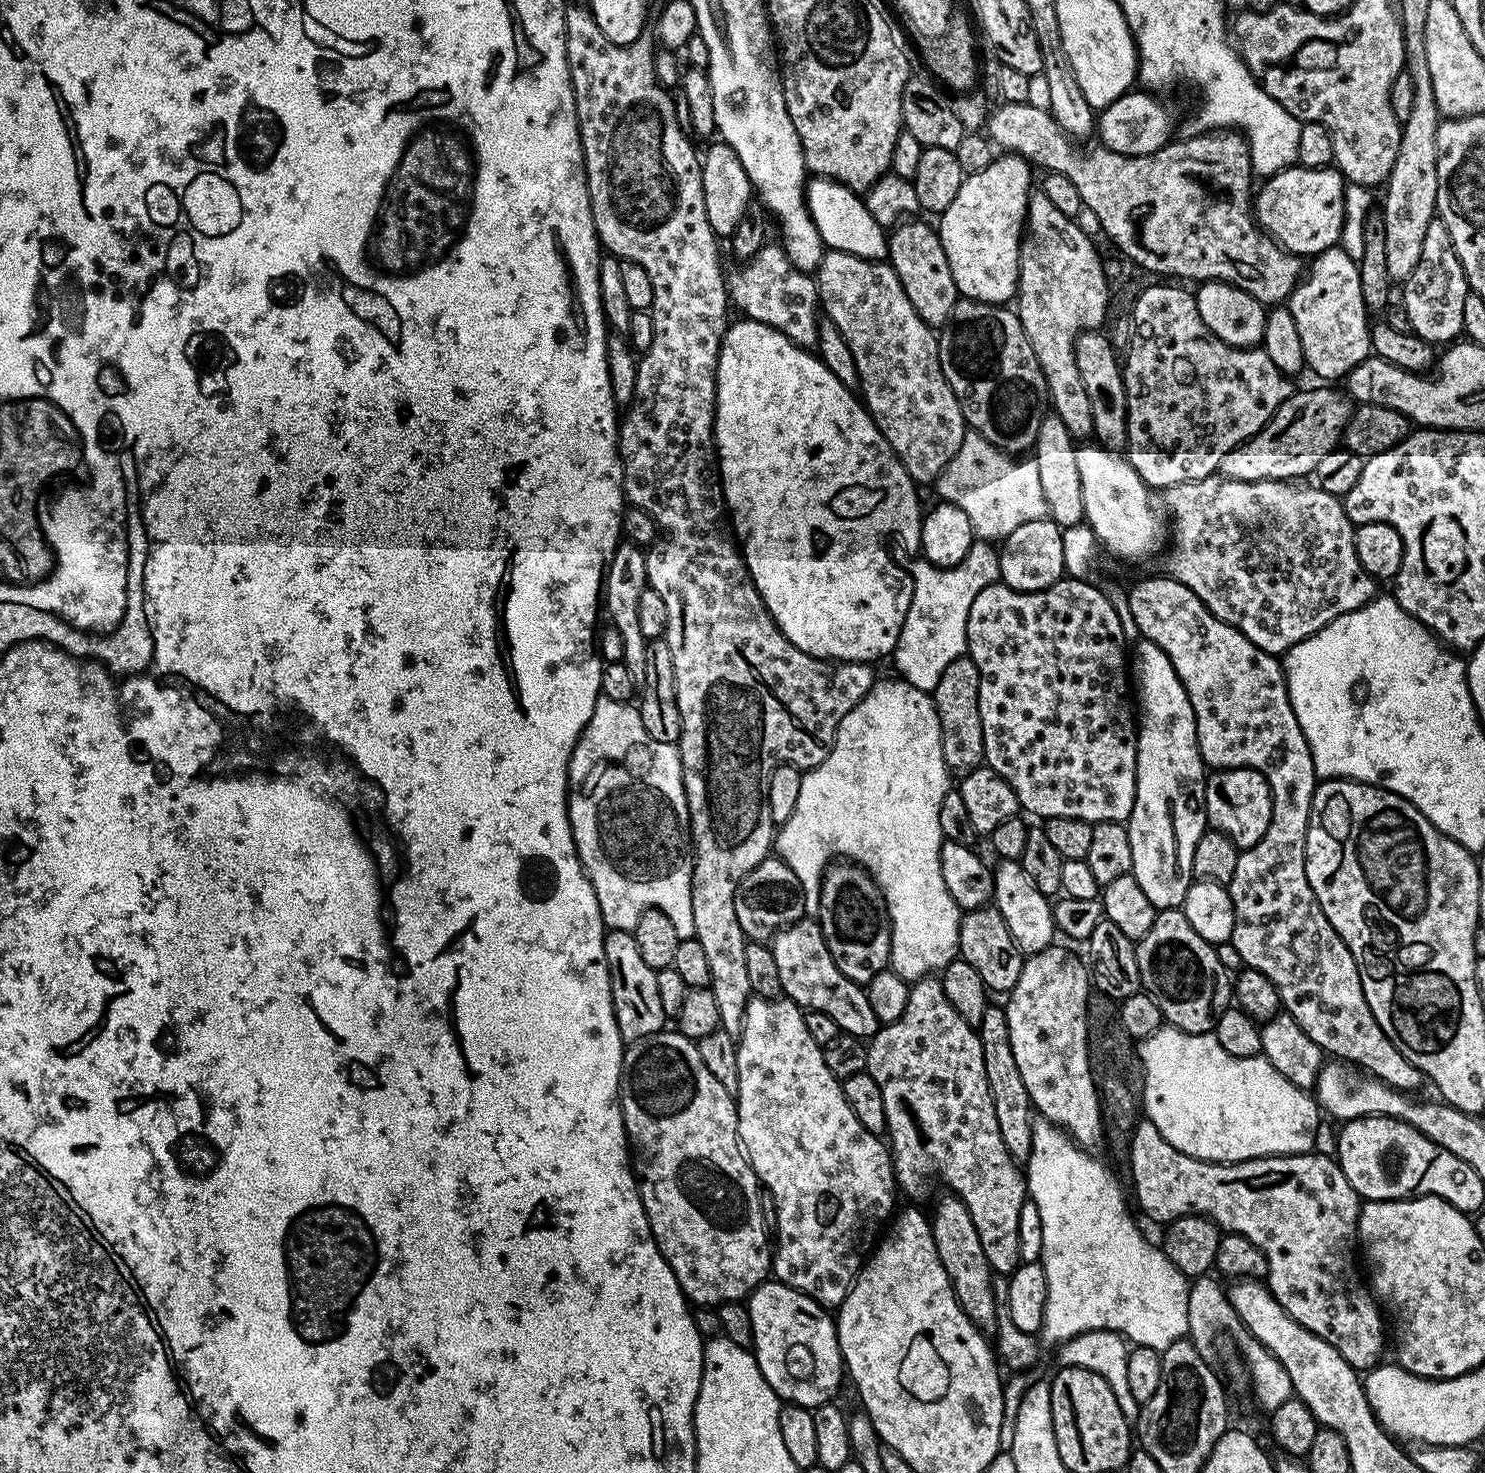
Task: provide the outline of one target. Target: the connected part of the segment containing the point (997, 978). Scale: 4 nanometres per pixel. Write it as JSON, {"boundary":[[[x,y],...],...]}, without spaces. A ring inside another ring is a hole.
{"boundary":[[[994,906],[975,908],[964,912],[960,918],[959,959],[970,962],[974,971],[982,977],[982,982],[989,993],[1007,994],[1014,986],[1018,986],[1018,978],[1022,975],[1022,966],[1026,959],[1025,953],[1014,942],[1010,934],[1010,926],[1006,926],[1006,918]]]}

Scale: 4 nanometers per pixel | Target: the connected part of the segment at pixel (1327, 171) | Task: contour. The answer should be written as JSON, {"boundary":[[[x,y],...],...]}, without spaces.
{"boundary":[[[1284,166],[1261,184],[1264,185],[1259,185],[1254,196],[1256,222],[1284,251],[1301,258],[1315,258],[1341,243],[1346,181],[1335,167]]]}

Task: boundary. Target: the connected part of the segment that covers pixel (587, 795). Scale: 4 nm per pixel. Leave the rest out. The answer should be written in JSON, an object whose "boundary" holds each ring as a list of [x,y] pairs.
{"boundary":[[[601,695],[594,706],[594,714],[590,714],[590,722],[580,733],[568,763],[568,817],[580,864],[594,886],[602,918],[609,929],[632,932],[643,912],[657,908],[674,922],[681,941],[695,937],[692,827],[688,821],[680,749],[646,734],[635,703],[614,702]]]}

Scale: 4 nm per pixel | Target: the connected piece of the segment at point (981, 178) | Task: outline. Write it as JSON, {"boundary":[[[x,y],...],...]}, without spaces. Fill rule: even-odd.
{"boundary":[[[1021,156],[1001,157],[993,159],[986,170],[965,175],[954,202],[939,213],[938,231],[957,293],[966,300],[1004,306],[1015,297],[1020,277],[1020,237],[1024,234],[1028,197],[1034,191],[1034,168]]]}

